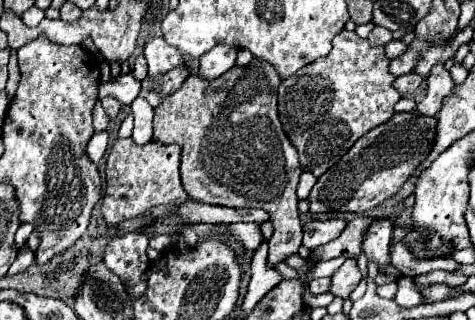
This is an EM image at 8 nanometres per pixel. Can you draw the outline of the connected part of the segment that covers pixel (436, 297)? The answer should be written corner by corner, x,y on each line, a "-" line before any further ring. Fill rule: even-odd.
435,284
422,291
423,297
429,302
438,302
451,297
451,289
446,284

